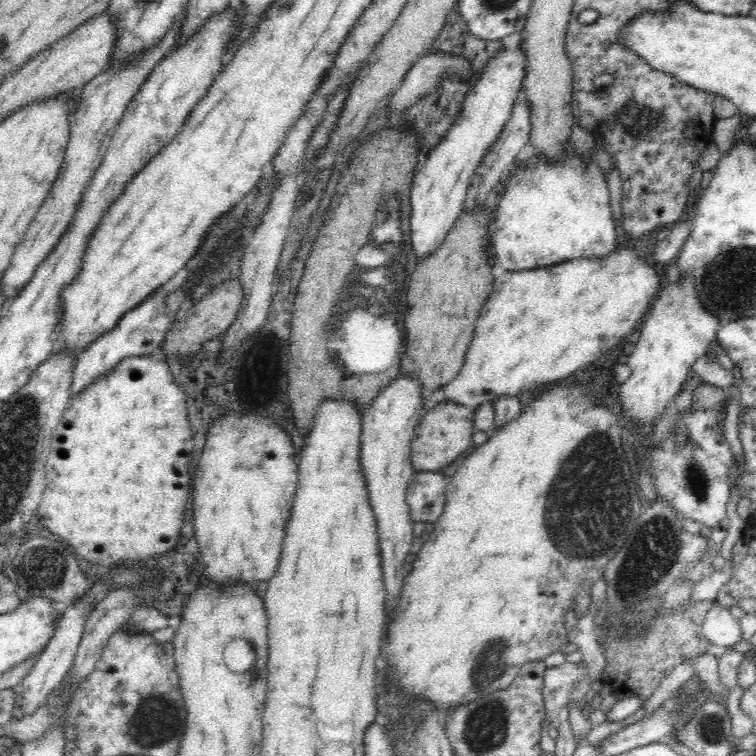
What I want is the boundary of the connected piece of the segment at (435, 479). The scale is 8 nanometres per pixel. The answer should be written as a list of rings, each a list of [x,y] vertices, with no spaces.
[[[442,471],[436,472],[414,472],[408,485],[406,502],[409,506],[409,513],[414,523],[424,522],[429,526],[436,522],[436,519],[442,514],[444,508],[444,498],[446,498],[447,478]]]

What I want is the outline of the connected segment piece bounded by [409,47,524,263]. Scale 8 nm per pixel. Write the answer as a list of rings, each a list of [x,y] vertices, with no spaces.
[[[500,49],[480,73],[474,88],[468,91],[461,106],[462,112],[458,115],[456,124],[452,124],[452,130],[448,130],[446,138],[440,140],[440,144],[427,156],[420,172],[414,176],[409,198],[409,237],[416,263],[439,250],[442,241],[461,214],[466,191],[476,166],[510,119],[515,95],[522,88],[522,76],[522,49]]]

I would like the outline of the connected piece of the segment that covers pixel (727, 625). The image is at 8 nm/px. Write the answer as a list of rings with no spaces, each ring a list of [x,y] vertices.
[[[718,598],[710,600],[711,608],[706,612],[702,624],[702,636],[710,644],[732,647],[746,639],[749,630],[732,617],[728,607],[718,605]]]

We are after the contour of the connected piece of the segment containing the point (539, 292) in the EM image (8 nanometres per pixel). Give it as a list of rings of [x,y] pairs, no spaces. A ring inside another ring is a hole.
[[[617,243],[615,250],[611,254],[605,255],[600,259],[588,259],[588,257],[581,257],[580,259],[571,259],[570,261],[558,262],[552,266],[542,268],[532,268],[528,270],[507,270],[499,278],[493,281],[492,292],[490,292],[486,302],[483,304],[480,311],[475,331],[473,332],[473,339],[468,346],[464,364],[460,372],[448,384],[445,384],[443,390],[448,400],[452,400],[465,406],[466,408],[475,409],[484,402],[491,402],[494,398],[500,396],[517,397],[518,394],[524,392],[534,392],[534,390],[542,391],[545,387],[550,387],[553,383],[567,381],[573,377],[576,370],[584,368],[592,364],[596,359],[606,354],[609,350],[616,346],[620,346],[621,339],[629,335],[634,326],[638,322],[642,322],[646,314],[650,310],[651,304],[658,294],[659,280],[658,274],[653,264],[644,262],[637,254],[632,244]]]

